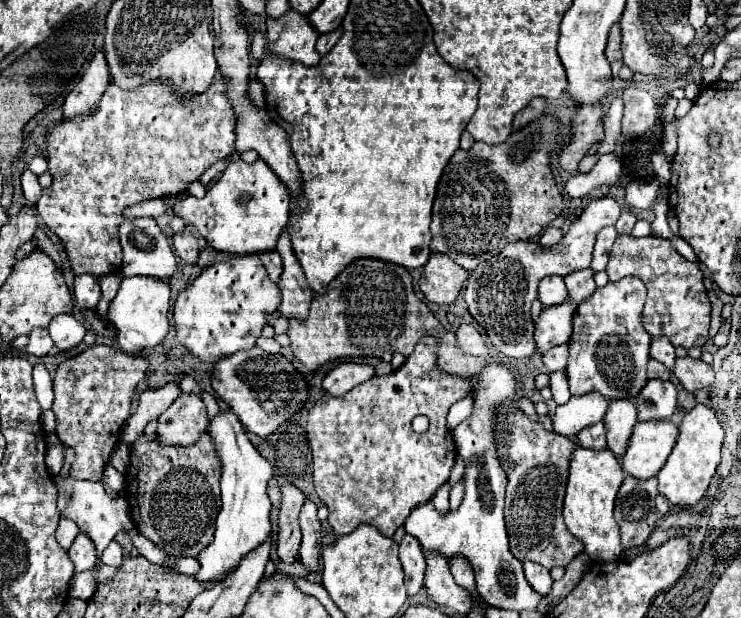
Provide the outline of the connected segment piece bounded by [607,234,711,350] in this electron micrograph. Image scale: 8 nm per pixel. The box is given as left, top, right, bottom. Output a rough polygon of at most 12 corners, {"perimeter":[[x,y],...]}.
{"perimeter":[[619,234],[611,282],[649,292],[643,328],[687,350],[707,342],[703,272],[667,238]]}

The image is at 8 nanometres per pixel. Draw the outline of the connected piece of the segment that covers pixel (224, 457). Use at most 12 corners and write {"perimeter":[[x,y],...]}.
{"perimeter":[[233,410],[209,424],[223,464],[195,580],[225,580],[271,534],[271,464]]}

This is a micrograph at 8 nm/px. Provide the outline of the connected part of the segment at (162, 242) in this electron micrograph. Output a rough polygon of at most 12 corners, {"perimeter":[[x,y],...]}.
{"perimeter":[[153,218],[119,226],[123,276],[169,282],[177,256]]}

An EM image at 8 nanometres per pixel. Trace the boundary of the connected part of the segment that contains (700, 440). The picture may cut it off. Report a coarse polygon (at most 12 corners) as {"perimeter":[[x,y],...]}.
{"perimeter":[[709,406],[683,416],[659,494],[697,506],[725,430]]}

